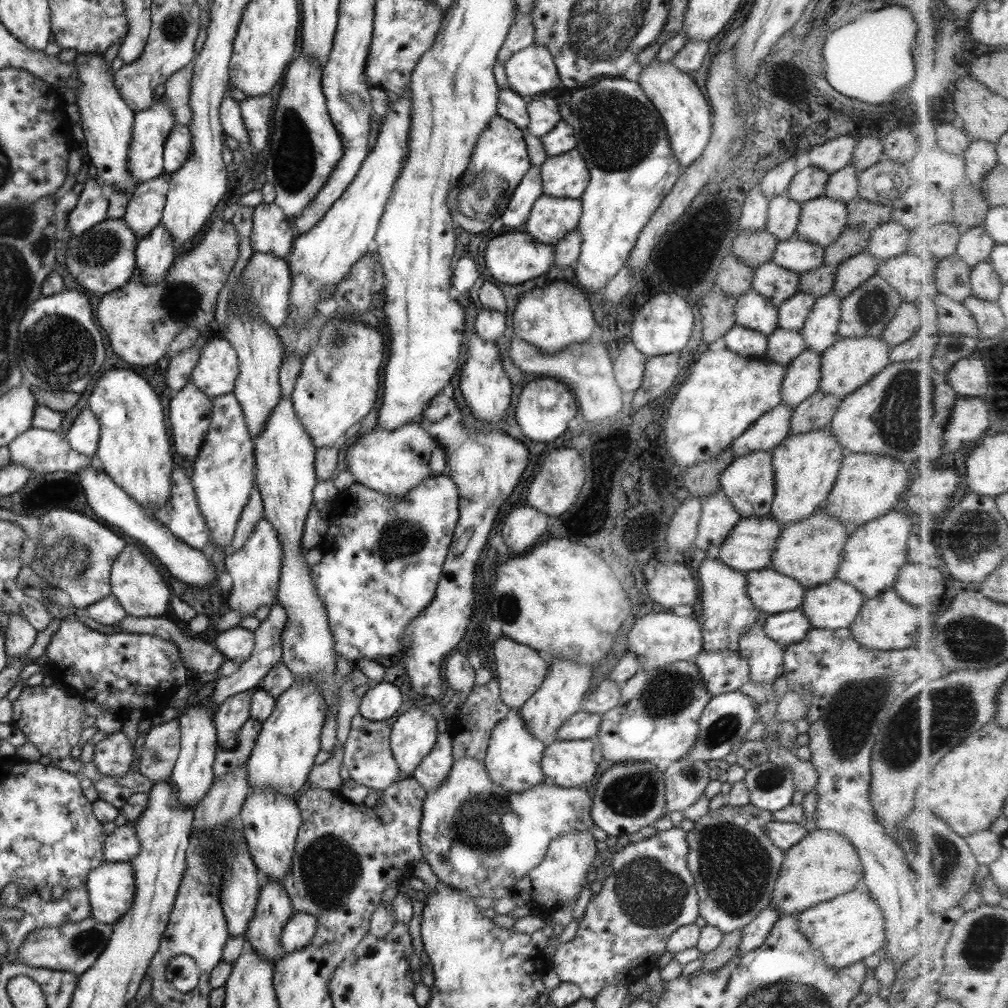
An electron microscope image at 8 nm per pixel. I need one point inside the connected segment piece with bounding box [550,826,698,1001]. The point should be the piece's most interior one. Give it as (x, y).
(649, 893)

